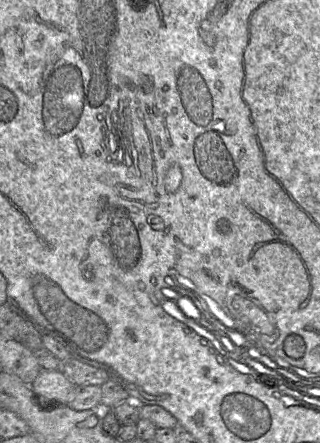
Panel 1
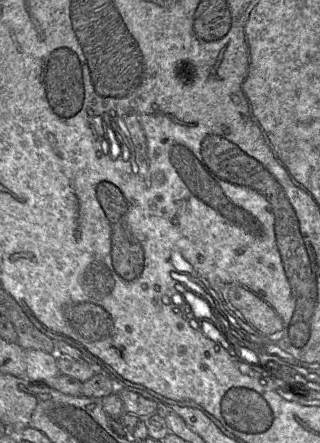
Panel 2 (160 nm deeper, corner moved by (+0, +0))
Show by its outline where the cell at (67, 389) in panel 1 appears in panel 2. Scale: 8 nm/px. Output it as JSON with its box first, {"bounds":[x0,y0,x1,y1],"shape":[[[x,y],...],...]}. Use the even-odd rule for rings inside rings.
{"bounds":[25,350,60,388],"shape":[[[25,350],[25,357],[25,377],[32,382],[42,382],[53,388],[60,375],[57,355],[40,350]]]}

